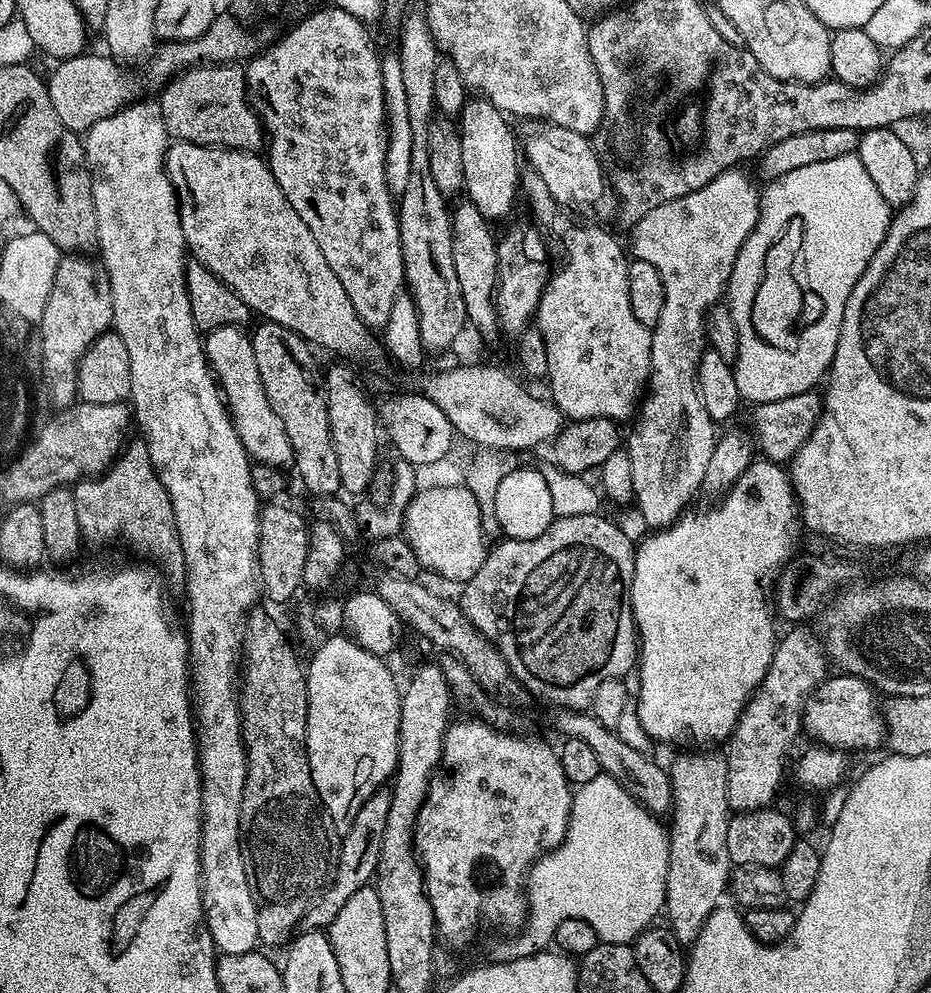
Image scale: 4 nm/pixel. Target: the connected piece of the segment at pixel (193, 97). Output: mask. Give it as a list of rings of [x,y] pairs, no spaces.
[[[239,63],[198,64],[195,68],[188,68],[172,77],[163,85],[161,92],[164,93],[158,96],[158,103],[169,137],[189,140],[191,144],[211,144],[213,148],[236,148],[240,152],[259,153],[265,147],[264,125],[246,95],[244,68]]]

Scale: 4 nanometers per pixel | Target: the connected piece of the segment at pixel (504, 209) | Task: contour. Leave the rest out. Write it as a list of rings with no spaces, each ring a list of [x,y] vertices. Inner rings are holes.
[[[483,98],[469,99],[458,117],[458,131],[462,146],[462,170],[464,171],[464,192],[469,203],[478,206],[478,210],[489,222],[497,222],[512,212],[516,204],[516,191],[522,188],[522,171],[520,164],[522,152],[518,147],[518,136],[511,128],[509,117],[499,112],[489,100]]]

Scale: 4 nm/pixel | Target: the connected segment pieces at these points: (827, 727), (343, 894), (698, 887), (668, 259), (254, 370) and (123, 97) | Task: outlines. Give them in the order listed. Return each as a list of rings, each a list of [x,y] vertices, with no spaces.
[[[832,674],[804,704],[802,728],[813,736],[815,743],[829,748],[876,748],[886,740],[886,725],[881,705],[876,705],[877,693],[862,678],[847,674]]]
[[[385,786],[374,794],[370,794],[370,798],[366,798],[366,802],[362,802],[362,810],[358,810],[358,814],[354,814],[354,822],[350,822],[346,835],[340,841],[338,866],[336,873],[332,876],[332,883],[321,894],[318,903],[304,916],[302,924],[305,929],[316,930],[321,926],[331,924],[334,914],[338,914],[338,910],[342,910],[343,904],[353,894],[373,883],[382,850],[382,834],[386,831],[386,818],[390,814],[391,801],[392,789]]]
[[[700,750],[704,752],[684,752],[676,761],[673,762],[672,768],[670,764],[670,775],[672,777],[672,811],[670,813],[670,831],[668,834],[668,849],[670,850],[670,858],[668,859],[668,869],[666,870],[666,898],[664,899],[664,912],[668,920],[666,920],[667,927],[672,929],[673,934],[678,938],[678,942],[682,946],[691,945],[692,941],[698,938],[698,934],[702,930],[702,926],[706,922],[706,918],[710,918],[710,914],[716,908],[721,907],[720,900],[730,888],[730,873],[734,867],[734,861],[728,856],[726,850],[726,826],[730,819],[730,809],[728,806],[728,799],[726,798],[726,770],[728,769],[727,759],[723,755],[720,756],[716,752],[708,752],[712,750]]]
[[[739,167],[730,168],[727,172],[718,174],[716,178],[710,182],[706,182],[706,186],[702,186],[702,190],[694,190],[690,194],[686,194],[682,198],[674,198],[670,202],[666,202],[662,206],[654,206],[654,210],[650,210],[642,216],[637,224],[631,225],[632,231],[632,248],[630,244],[630,252],[635,259],[642,262],[650,262],[650,266],[654,266],[658,270],[658,274],[662,274],[662,286],[664,287],[664,301],[662,302],[662,314],[658,318],[656,327],[652,329],[652,345],[650,346],[650,362],[652,363],[652,371],[648,373],[648,383],[646,385],[646,395],[641,399],[638,405],[638,411],[635,413],[634,421],[636,425],[632,428],[632,433],[627,433],[626,449],[630,458],[630,467],[633,470],[633,490],[634,504],[640,507],[640,516],[649,524],[649,529],[659,530],[668,527],[676,521],[677,518],[689,507],[688,502],[692,496],[703,487],[707,463],[710,462],[713,454],[714,446],[718,439],[718,432],[715,432],[715,421],[712,421],[706,408],[702,406],[700,395],[697,392],[696,386],[696,363],[700,360],[700,353],[705,351],[706,337],[704,335],[704,322],[708,314],[708,309],[721,303],[722,297],[728,291],[728,279],[732,273],[734,262],[738,258],[738,250],[746,242],[746,238],[754,230],[754,226],[760,217],[760,194],[761,189],[756,188],[756,184],[747,176],[746,173]]]
[[[235,324],[215,328],[203,337],[204,354],[218,381],[228,415],[232,417],[232,425],[249,457],[257,465],[288,470],[294,465],[294,450],[290,446],[290,438],[286,438],[286,426],[282,426],[282,418],[274,414],[274,406],[270,406],[270,398],[266,398],[266,390],[254,359],[252,338],[244,331],[243,327]]]
[[[108,54],[88,55],[71,56],[69,60],[59,61],[52,77],[49,75],[46,80],[50,102],[54,102],[58,118],[62,118],[62,124],[77,134],[86,134],[94,122],[102,122],[102,118],[118,111],[133,99],[132,80],[121,61]]]

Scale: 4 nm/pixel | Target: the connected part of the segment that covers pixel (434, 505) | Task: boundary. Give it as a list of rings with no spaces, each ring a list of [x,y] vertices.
[[[467,485],[456,487],[436,487],[419,489],[404,511],[404,526],[402,534],[414,550],[421,569],[432,571],[440,577],[458,584],[467,583],[482,568],[482,563],[488,553],[486,546],[486,533],[481,518],[481,508],[478,506],[477,496],[473,494]]]

